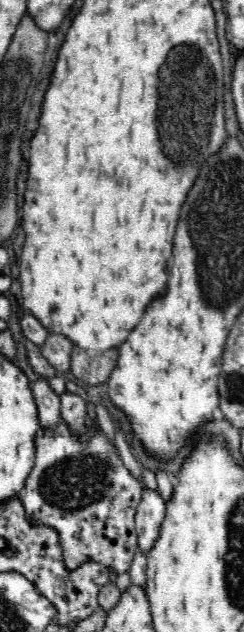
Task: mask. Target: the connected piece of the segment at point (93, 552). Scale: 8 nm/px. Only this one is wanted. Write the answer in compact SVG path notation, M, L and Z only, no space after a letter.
M63 421L54 432L38 429L37 453L34 470L25 486L25 495L20 498L25 518L31 526L49 528L59 540L59 548L65 565L73 570L86 563L95 563L113 571L115 575L129 573L133 559L139 551L135 516L142 500L144 489L123 465L120 456L101 431L91 427L91 441L78 443L69 436Z

